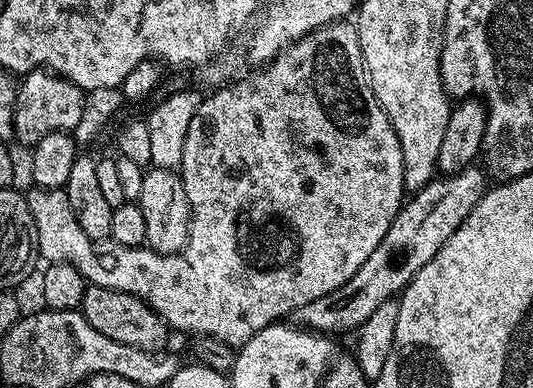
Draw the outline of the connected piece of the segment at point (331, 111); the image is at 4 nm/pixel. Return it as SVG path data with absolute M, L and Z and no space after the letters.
M340 21L318 27L283 48L270 63L231 82L212 90L215 92L208 99L206 96L200 102L193 121L189 121L189 133L185 133L181 178L185 195L191 206L191 229L187 244L175 255L159 255L157 252L148 250L146 246L126 247L110 241L90 239L85 229L77 225L77 217L73 217L73 209L69 205L69 197L64 188L35 187L31 191L28 190L26 196L31 214L33 243L37 248L38 258L40 255L47 263L73 265L73 269L77 269L77 273L81 273L88 284L133 293L133 297L148 303L172 332L184 331L187 335L210 337L229 348L238 349L255 335L264 334L272 323L286 320L286 315L287 318L294 316L295 312L300 311L305 305L317 301L317 297L325 297L325 293L333 293L333 289L341 289L341 285L345 285L345 281L349 281L349 277L353 277L353 273L357 273L357 269L361 269L361 265L369 261L369 253L373 253L377 245L381 245L381 237L389 233L389 225L393 225L393 217L397 217L400 207L405 202L403 185L405 165L401 157L401 141L397 141L397 133L385 109L381 109L367 80L367 70L363 67L359 29L354 22Z

